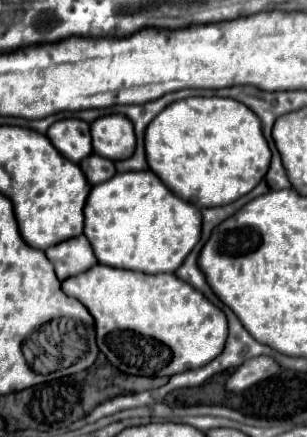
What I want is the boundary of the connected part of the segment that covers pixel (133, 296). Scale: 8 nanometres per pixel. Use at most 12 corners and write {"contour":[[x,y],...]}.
{"contour":[[177,275],[63,281],[127,375],[213,361],[227,317]]}

